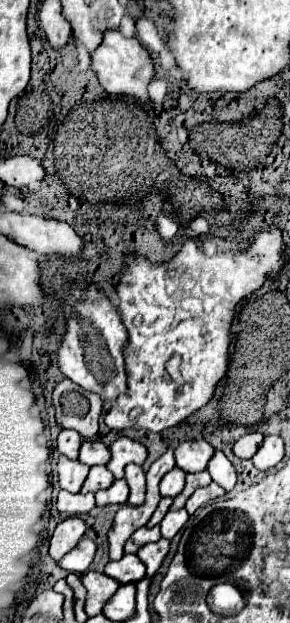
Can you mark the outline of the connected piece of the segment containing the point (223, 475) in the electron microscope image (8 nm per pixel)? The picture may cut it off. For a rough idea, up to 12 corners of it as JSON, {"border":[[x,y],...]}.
{"border":[[214,451],[208,473],[230,491],[236,485],[234,465]]}

